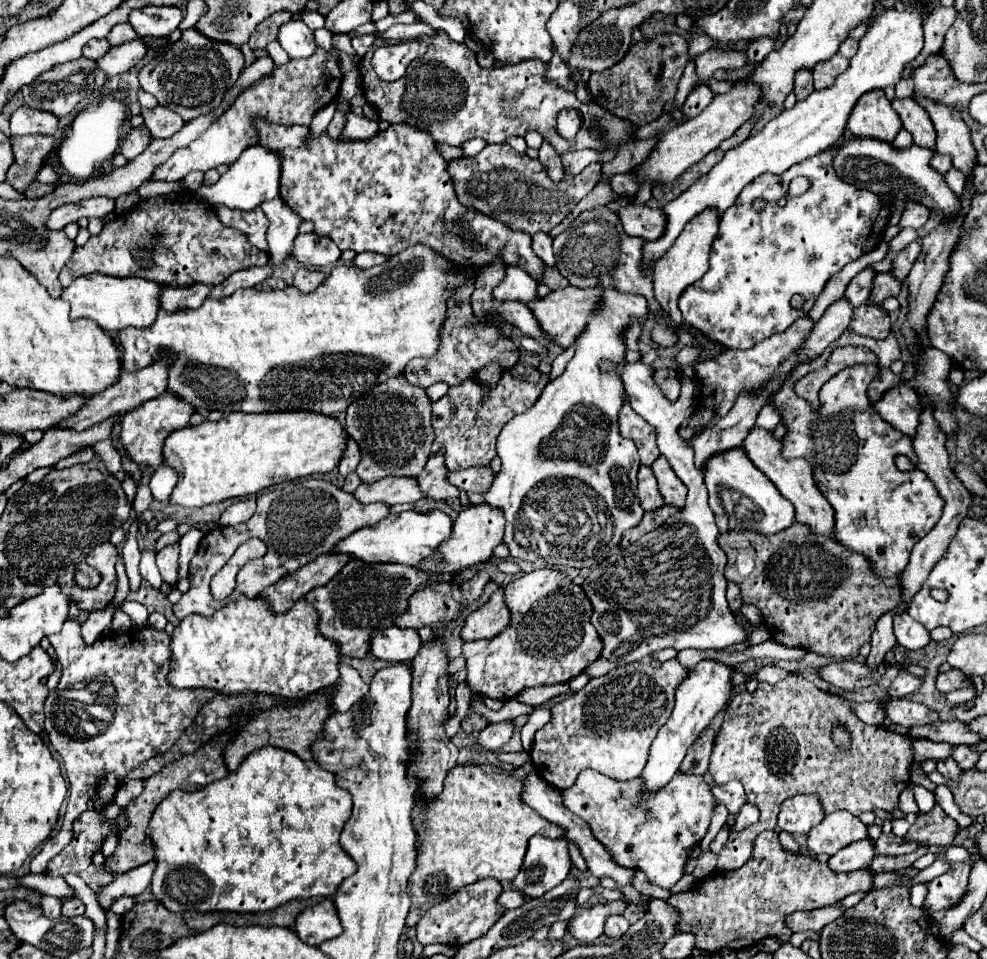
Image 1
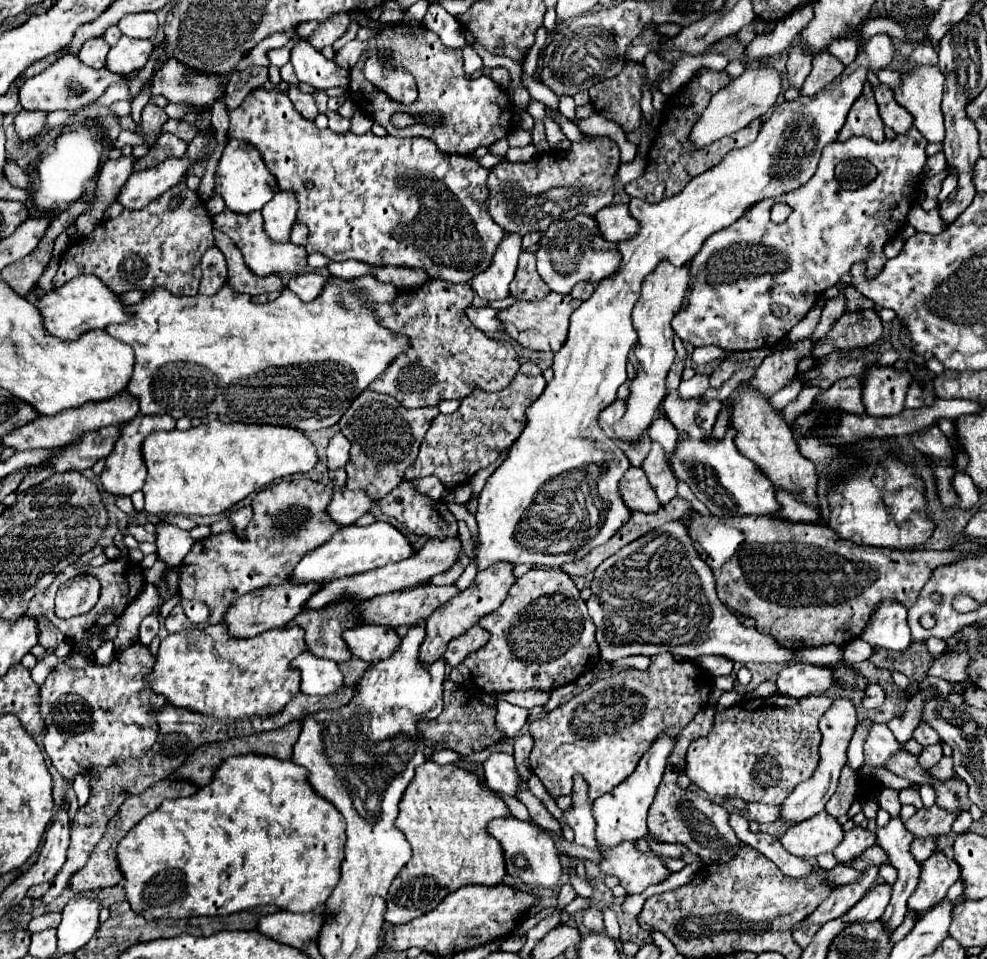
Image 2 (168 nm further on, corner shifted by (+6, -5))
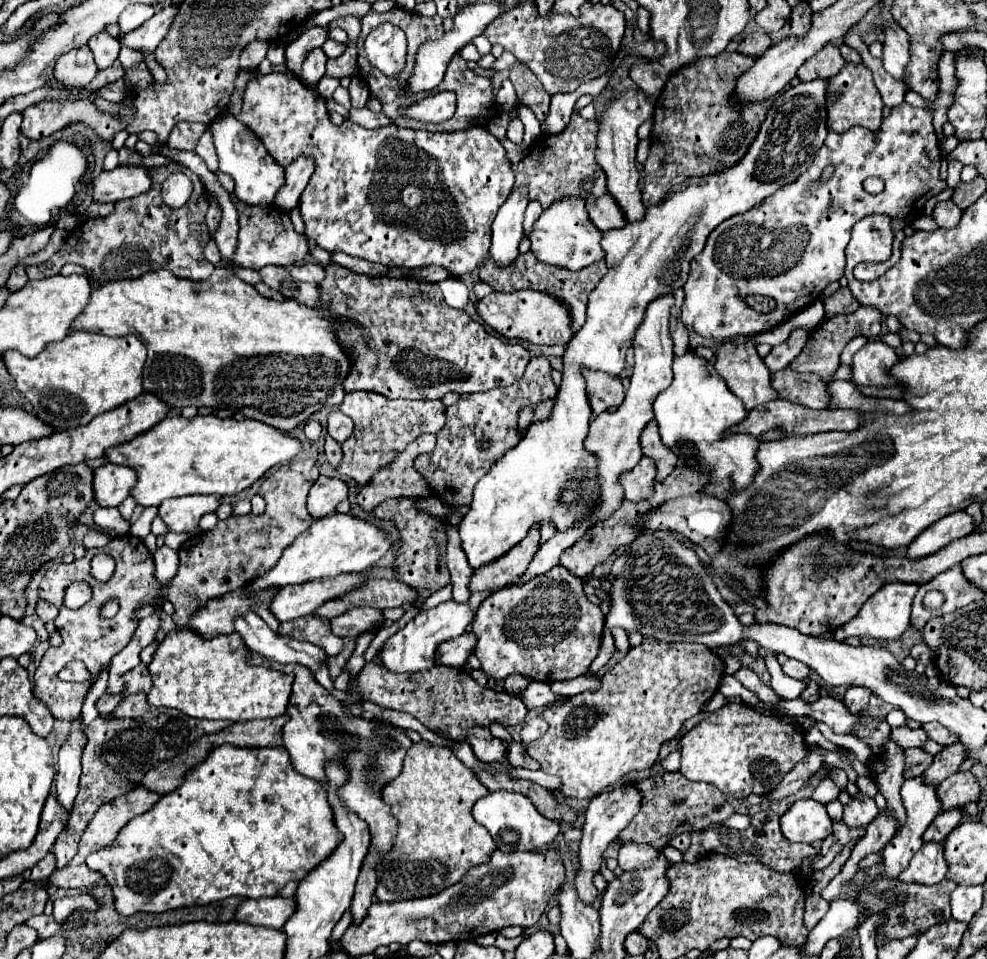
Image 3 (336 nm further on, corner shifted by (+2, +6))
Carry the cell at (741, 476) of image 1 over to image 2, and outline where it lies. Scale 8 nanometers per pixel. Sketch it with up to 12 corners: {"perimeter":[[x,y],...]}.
{"perimeter":[[668,391],[662,413],[686,439],[670,461],[712,515],[772,515],[774,485],[714,439],[718,399]]}

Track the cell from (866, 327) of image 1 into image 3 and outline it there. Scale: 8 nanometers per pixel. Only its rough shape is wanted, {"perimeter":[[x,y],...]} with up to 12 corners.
{"perimeter":[[874,306],[826,318],[798,358],[796,372],[830,382],[844,346],[878,338],[882,314]]}

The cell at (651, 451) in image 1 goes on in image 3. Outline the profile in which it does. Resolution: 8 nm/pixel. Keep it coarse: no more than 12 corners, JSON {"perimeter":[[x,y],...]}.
{"perimeter":[[586,372],[594,414],[622,404],[620,378]]}

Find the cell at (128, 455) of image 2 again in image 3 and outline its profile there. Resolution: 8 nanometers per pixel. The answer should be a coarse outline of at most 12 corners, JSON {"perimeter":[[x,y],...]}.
{"perimeter":[[108,462],[94,470],[94,498],[118,506],[130,496],[134,468]]}

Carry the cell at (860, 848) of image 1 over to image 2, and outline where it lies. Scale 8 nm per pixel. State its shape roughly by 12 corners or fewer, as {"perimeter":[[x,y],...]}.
{"perimeter":[[856,825],[834,849],[838,863],[850,863],[876,843],[876,835]]}

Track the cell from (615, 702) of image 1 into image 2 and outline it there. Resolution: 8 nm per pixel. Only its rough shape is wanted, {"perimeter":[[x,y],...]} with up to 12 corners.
{"perimeter":[[650,657],[528,725],[554,799],[590,799],[708,703],[694,661]]}

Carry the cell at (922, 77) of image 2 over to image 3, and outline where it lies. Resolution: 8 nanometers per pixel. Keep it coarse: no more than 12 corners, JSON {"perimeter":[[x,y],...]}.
{"perimeter":[[896,22],[884,38],[884,68],[906,80],[910,62],[908,32]]}

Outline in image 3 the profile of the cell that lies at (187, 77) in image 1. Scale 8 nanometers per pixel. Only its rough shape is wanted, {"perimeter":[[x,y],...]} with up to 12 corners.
{"perimeter":[[88,46],[62,54],[52,78],[86,88],[98,74]]}

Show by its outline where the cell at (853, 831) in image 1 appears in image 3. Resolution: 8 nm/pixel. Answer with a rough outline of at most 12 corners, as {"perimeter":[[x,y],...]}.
{"perimeter":[[798,800],[780,818],[790,842],[832,834],[826,804]]}

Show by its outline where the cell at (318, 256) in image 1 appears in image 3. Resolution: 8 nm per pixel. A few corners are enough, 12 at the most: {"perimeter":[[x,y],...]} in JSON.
{"perimeter":[[234,202],[234,266],[300,264],[308,238],[274,206]]}

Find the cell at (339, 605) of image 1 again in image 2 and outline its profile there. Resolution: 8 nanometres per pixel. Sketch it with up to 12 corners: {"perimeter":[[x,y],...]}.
{"perimeter":[[354,601],[302,611],[308,651],[342,663],[350,651],[342,631],[362,623]]}

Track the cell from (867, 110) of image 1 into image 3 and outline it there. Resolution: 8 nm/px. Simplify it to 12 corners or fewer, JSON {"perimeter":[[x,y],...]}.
{"perimeter":[[864,64],[828,78],[828,128],[878,130],[882,98]]}

